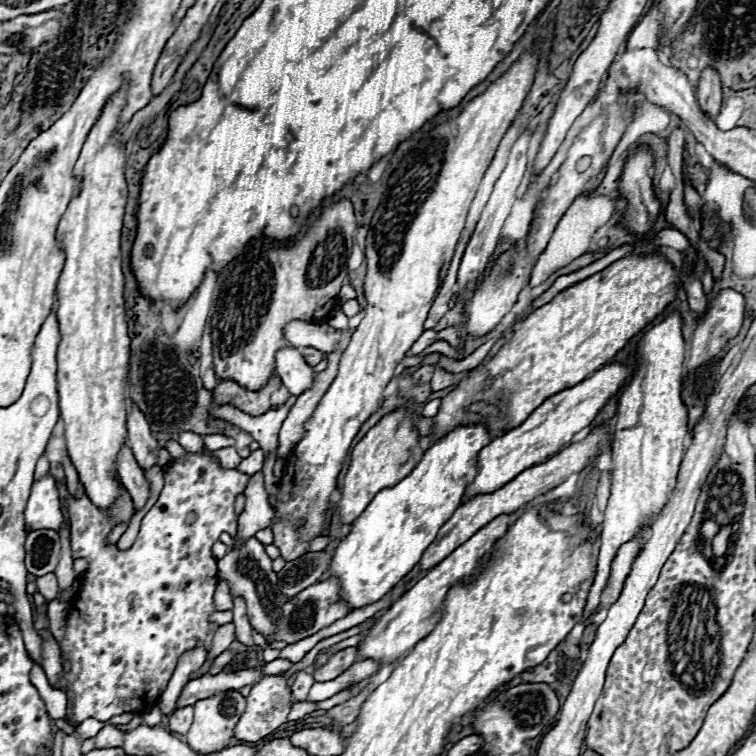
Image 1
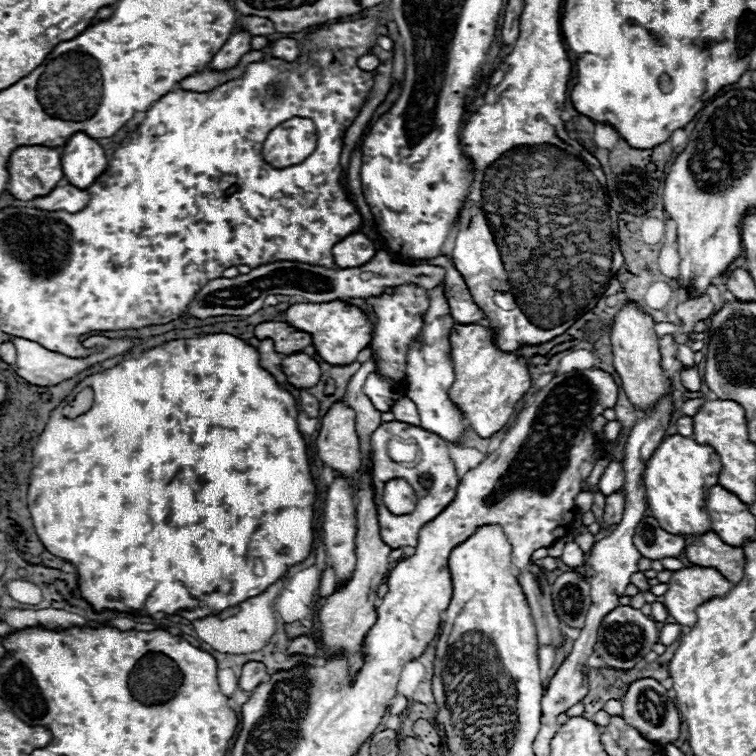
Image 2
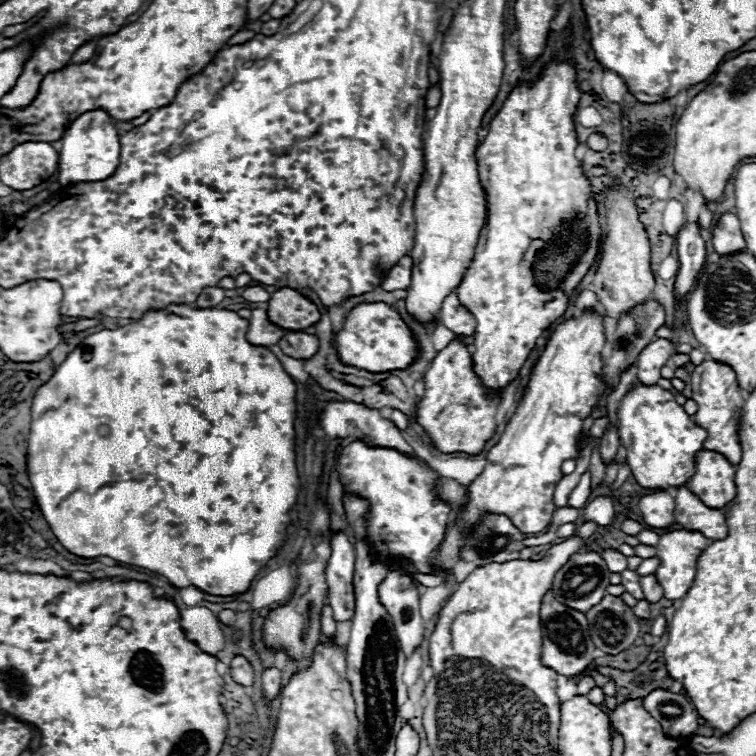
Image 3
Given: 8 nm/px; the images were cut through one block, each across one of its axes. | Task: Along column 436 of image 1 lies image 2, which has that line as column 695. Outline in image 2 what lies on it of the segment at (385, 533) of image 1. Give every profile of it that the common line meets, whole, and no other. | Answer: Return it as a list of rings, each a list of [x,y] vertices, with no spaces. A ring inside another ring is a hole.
[[[672,434],[658,444],[644,468],[644,488],[648,508],[666,532],[690,536],[710,530],[706,494],[710,486],[718,482],[720,468],[722,464],[716,450],[708,444],[698,444],[688,436]]]

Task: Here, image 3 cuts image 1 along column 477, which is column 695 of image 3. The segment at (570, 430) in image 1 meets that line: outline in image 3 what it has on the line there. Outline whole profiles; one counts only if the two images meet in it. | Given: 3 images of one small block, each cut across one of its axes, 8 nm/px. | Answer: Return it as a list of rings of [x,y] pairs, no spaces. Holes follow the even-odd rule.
[[[702,450],[696,456],[696,474],[688,488],[692,494],[700,496],[708,508],[724,508],[736,498],[734,486],[736,468],[718,452]]]

